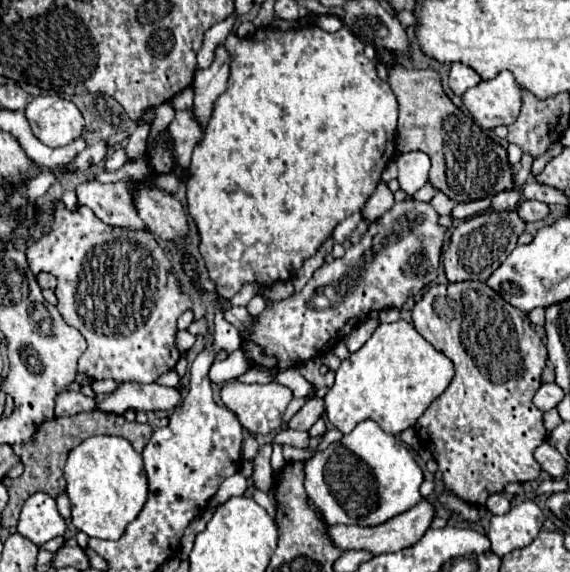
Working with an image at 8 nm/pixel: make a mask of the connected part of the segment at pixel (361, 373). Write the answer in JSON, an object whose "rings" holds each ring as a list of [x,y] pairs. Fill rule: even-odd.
{"rings":[[[405,320],[381,324],[363,348],[341,362],[335,384],[325,396],[325,412],[329,422],[343,434],[349,434],[367,418],[375,420],[385,432],[399,434],[417,422],[425,408],[443,394],[453,376],[453,362],[435,350],[413,324]]]}

